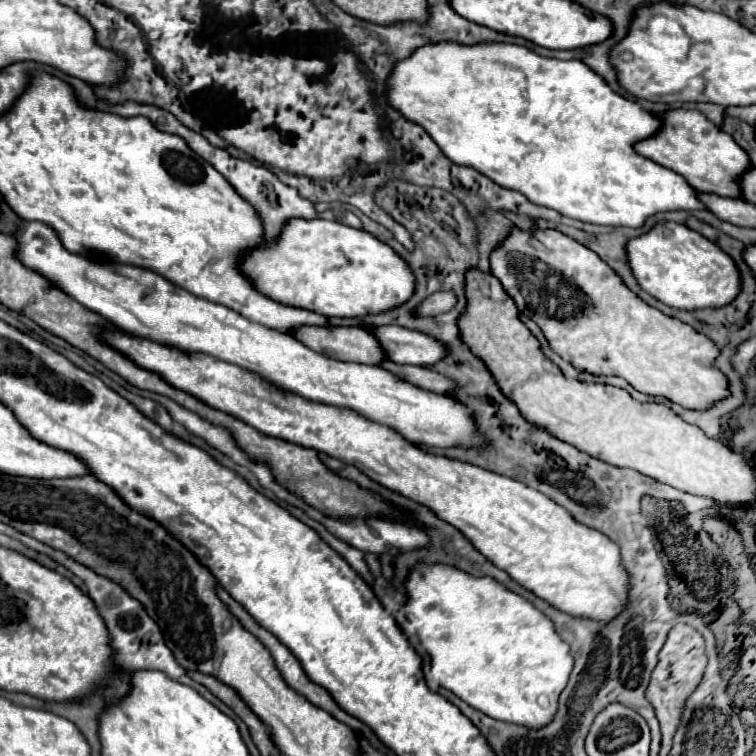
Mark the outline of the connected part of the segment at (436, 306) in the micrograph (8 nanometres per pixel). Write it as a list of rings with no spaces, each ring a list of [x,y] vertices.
[[[435,292],[415,308],[415,316],[437,316],[441,312],[447,312],[447,308],[451,308],[453,304],[455,298],[451,296],[451,292]]]

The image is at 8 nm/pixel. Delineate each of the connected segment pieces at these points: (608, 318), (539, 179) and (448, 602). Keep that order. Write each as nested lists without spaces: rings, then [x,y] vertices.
[[[513,228],[507,238],[503,240],[501,246],[493,248],[491,256],[489,256],[489,262],[491,262],[491,272],[493,276],[497,276],[505,288],[505,292],[515,300],[517,308],[521,314],[525,314],[527,318],[531,318],[545,334],[551,350],[561,356],[565,362],[569,362],[577,372],[589,372],[589,374],[595,374],[595,376],[619,376],[623,380],[627,380],[635,390],[639,392],[645,392],[645,394],[657,394],[657,396],[663,396],[675,404],[681,404],[689,410],[693,408],[709,408],[713,402],[721,400],[721,398],[727,398],[729,396],[729,384],[727,384],[727,378],[717,370],[713,368],[713,360],[717,358],[719,350],[717,346],[707,338],[703,336],[701,332],[697,332],[695,328],[691,328],[689,324],[683,324],[681,320],[677,318],[671,318],[671,316],[665,316],[661,310],[649,306],[647,302],[643,302],[637,294],[633,294],[625,284],[621,284],[621,278],[589,248],[585,248],[583,244],[579,244],[577,240],[573,240],[571,236],[559,232],[559,230],[521,230],[521,228]]]
[[[439,42],[439,44],[425,44],[421,48],[417,48],[409,58],[395,62],[389,78],[387,78],[387,102],[399,110],[409,122],[415,122],[419,126],[425,128],[425,132],[429,132],[429,136],[435,140],[435,144],[441,148],[441,152],[445,152],[445,156],[449,160],[453,160],[453,164],[461,164],[461,166],[471,166],[477,168],[477,172],[489,176],[495,184],[501,184],[503,188],[513,188],[519,190],[523,196],[529,196],[529,200],[533,200],[539,206],[549,206],[557,212],[561,212],[563,216],[569,218],[577,218],[583,222],[591,222],[591,224],[605,224],[605,226],[629,226],[629,228],[639,228],[643,226],[643,222],[657,214],[657,212],[667,212],[667,210],[697,210],[703,208],[703,204],[697,200],[697,192],[693,188],[689,188],[687,180],[657,164],[657,162],[649,162],[647,158],[639,156],[633,150],[633,144],[639,140],[645,140],[649,136],[653,136],[659,128],[659,120],[655,116],[651,116],[649,112],[645,112],[637,102],[627,100],[623,96],[619,96],[617,92],[613,92],[605,80],[601,80],[601,76],[597,76],[595,72],[589,72],[589,68],[585,68],[585,64],[581,64],[579,60],[569,60],[569,62],[561,62],[561,60],[553,60],[553,58],[543,58],[535,52],[531,52],[525,46],[517,46],[517,44],[459,44],[459,42]]]
[[[415,564],[405,580],[405,590],[405,614],[415,624],[419,640],[431,656],[431,676],[439,686],[495,720],[529,728],[539,728],[553,720],[557,696],[563,692],[573,670],[573,658],[569,644],[557,636],[553,622],[543,612],[497,580],[477,578],[447,564]]]

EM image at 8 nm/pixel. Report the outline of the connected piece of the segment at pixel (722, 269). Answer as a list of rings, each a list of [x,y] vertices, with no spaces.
[[[659,222],[647,234],[629,240],[625,250],[637,284],[673,308],[721,308],[739,294],[741,280],[733,260],[717,244],[685,224]]]

